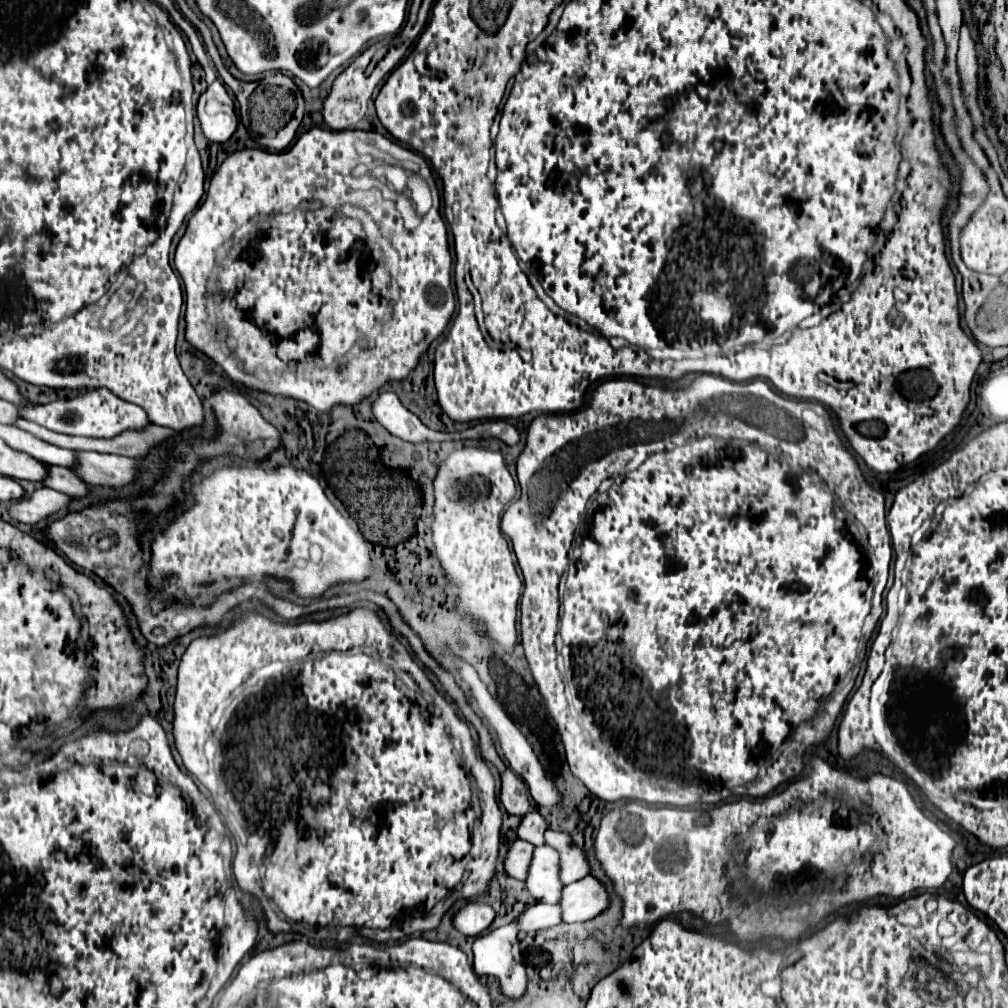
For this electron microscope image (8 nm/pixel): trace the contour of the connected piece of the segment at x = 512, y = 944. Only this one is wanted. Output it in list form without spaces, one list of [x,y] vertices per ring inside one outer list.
[[[514,924],[496,928],[496,930],[488,930],[480,936],[476,936],[472,950],[474,950],[474,970],[476,970],[478,976],[494,976],[506,996],[518,998],[518,996],[524,994],[524,990],[526,990],[526,970],[524,970],[524,964],[522,964]]]

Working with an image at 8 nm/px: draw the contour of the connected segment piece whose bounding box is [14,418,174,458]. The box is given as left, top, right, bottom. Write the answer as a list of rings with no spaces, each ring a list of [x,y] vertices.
[[[24,418],[14,422],[18,428],[54,444],[60,448],[68,450],[94,450],[94,452],[104,452],[104,454],[122,454],[122,456],[146,456],[148,448],[158,444],[160,440],[174,436],[174,430],[168,430],[164,426],[156,424],[146,424],[144,428],[136,430],[126,430],[114,438],[86,438],[86,436],[70,436],[70,434],[60,434],[52,432],[48,428],[42,428],[34,422],[28,422]]]

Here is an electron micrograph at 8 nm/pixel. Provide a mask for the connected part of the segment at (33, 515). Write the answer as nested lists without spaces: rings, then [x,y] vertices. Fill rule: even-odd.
[[[50,488],[34,490],[22,500],[14,500],[8,508],[8,514],[24,524],[36,524],[42,518],[50,518],[62,512],[68,512],[70,496],[62,492],[54,492]]]

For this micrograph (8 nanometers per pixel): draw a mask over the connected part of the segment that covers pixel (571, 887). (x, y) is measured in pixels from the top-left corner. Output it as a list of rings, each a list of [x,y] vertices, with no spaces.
[[[586,876],[562,888],[560,908],[562,922],[586,922],[608,908],[608,894],[596,878]]]

